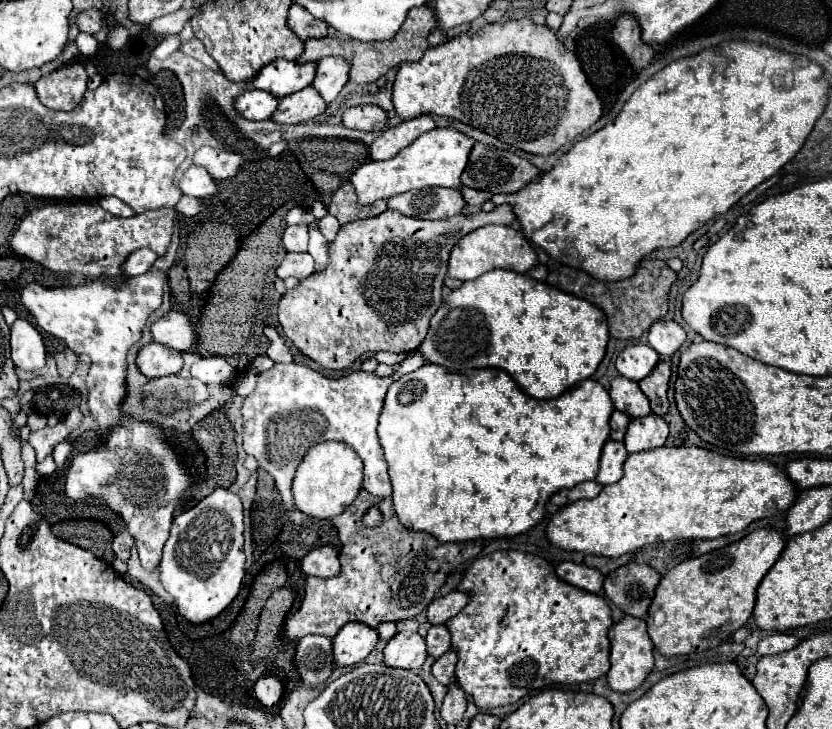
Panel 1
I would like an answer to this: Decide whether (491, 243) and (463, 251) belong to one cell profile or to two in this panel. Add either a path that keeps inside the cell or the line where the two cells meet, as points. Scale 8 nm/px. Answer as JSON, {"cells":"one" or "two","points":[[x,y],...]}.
{"cells":"one","points":[[476,243]]}

